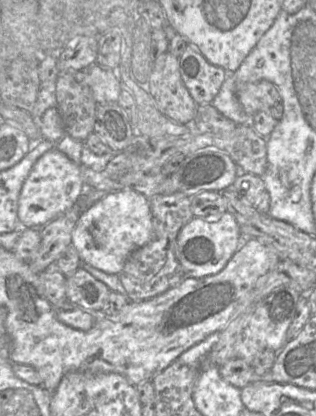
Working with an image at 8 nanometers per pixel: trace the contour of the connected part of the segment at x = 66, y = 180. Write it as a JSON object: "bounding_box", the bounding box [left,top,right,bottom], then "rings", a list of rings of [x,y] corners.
{"bounding_box":[17,148,84,229],"rings":[[[56,148],[49,150],[36,161],[21,188],[17,209],[21,227],[39,229],[45,226],[77,206],[84,191],[82,167]]]}

